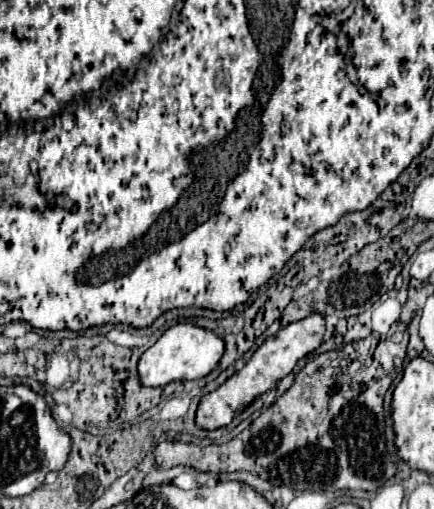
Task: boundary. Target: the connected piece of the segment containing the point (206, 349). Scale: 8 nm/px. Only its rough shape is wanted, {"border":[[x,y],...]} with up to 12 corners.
{"border":[[168,328],[138,362],[144,386],[198,380],[224,356],[216,332]]}

